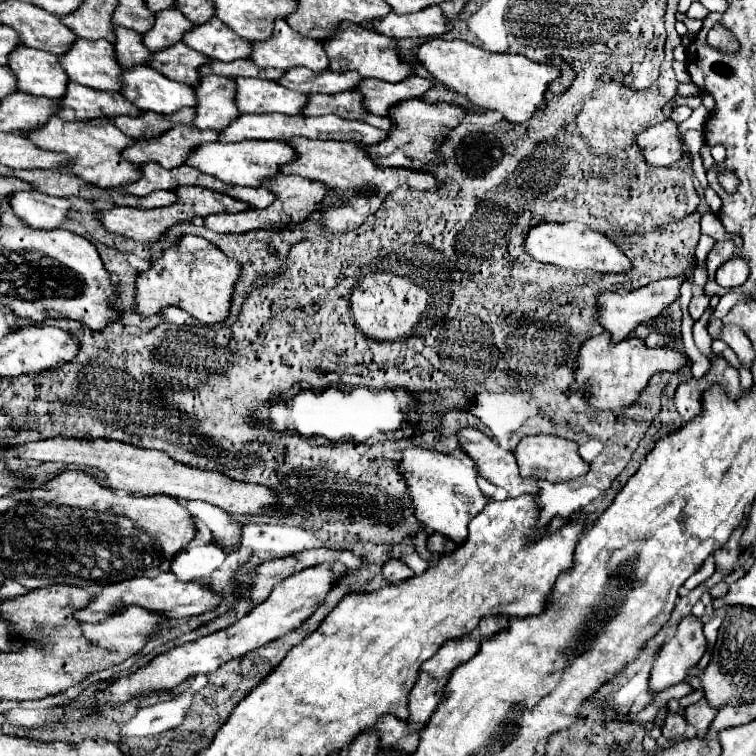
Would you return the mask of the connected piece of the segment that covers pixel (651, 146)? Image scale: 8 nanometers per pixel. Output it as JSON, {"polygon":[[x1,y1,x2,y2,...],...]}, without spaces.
{"polygon":[[673,120,659,122,637,136,639,148,649,164,669,166,681,160,683,144,679,138,679,126]]}

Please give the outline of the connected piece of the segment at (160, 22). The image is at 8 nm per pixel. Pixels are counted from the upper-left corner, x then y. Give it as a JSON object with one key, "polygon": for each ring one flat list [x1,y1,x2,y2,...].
{"polygon":[[167,8,163,12,157,12,155,26,143,34,143,44,151,50,163,50,171,44,177,44,183,40,183,32,187,28,193,28,193,22,189,22,177,8]]}

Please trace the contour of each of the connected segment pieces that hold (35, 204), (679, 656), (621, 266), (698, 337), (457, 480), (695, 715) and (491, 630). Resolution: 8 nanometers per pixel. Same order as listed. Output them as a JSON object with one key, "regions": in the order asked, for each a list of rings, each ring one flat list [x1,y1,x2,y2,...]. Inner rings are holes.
{"regions":[[[33,190,33,192,17,192,11,198,11,208,15,216,25,220,29,226,55,230,61,228,63,222,69,218,71,204,67,198,53,198]],[[693,614,683,618,677,626,675,636,663,644,649,678,649,688,661,692,673,684,685,680,689,668,693,668,707,650,703,636,703,620]],[[579,222,539,224,531,228,529,236,525,238,525,250,539,262,547,262,571,270,593,270,601,274,623,274,631,270,629,258,605,234,595,232]],[[705,310,703,316,699,319,699,322,694,322,693,338,695,338,697,348,699,348,709,360,713,360,713,350,711,350,711,342,713,342,713,338,709,336,707,330,710,316,711,310]],[[413,446,403,452,399,470,407,480,417,520,425,528,445,534,455,544,463,544,463,540,467,540,469,520,489,502,489,498,477,486,475,470,465,466,457,454,441,454,421,446]],[[701,698,699,702,687,706,687,710,685,710,685,720,687,720,687,724,695,726,697,738,699,738,699,736,705,736,705,734,707,734,709,724,713,722,715,714,717,714,717,710,711,708,705,698]],[[489,616,479,622,479,632,483,638,491,638,493,634,503,632,507,626,509,626,509,620,505,616]]]}

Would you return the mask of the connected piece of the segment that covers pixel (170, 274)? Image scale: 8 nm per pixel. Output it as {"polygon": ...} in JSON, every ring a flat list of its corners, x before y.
{"polygon":[[183,236,177,246,163,252,161,264,165,270,147,270,137,276,137,312,151,316,167,306,187,310,195,320,205,326,225,322,231,308,233,288,241,276,241,264,225,256,215,244,199,236]]}

